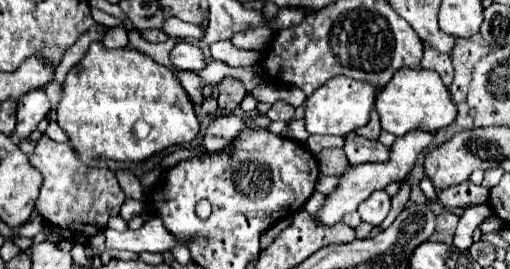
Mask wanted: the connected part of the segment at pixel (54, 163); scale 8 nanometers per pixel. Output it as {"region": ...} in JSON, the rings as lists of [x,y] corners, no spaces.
{"region":[[[43,134],[35,152],[29,156],[29,162],[43,174],[43,186],[35,210],[49,226],[65,228],[73,234],[93,236],[107,228],[109,218],[117,216],[121,204],[125,202],[125,194],[117,184],[115,172],[107,166],[83,168],[69,142],[59,144]]]}

